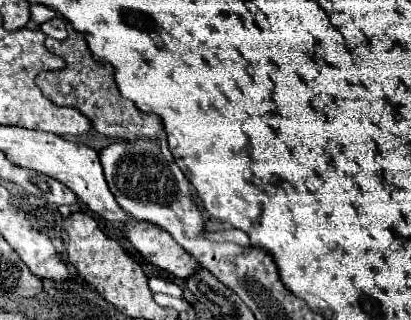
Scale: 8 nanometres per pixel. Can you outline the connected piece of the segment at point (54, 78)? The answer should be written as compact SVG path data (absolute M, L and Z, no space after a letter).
M70 29L64 41L56 41L46 37L46 47L66 61L66 67L60 71L44 71L36 77L36 85L42 95L50 99L54 105L76 107L82 115L86 115L92 127L106 137L120 139L156 139L162 131L162 119L154 113L142 113L130 99L124 99L114 83L114 67L110 63L100 63L92 57L84 35Z

